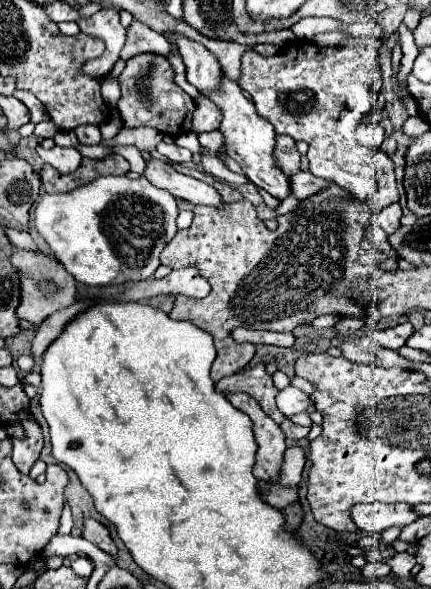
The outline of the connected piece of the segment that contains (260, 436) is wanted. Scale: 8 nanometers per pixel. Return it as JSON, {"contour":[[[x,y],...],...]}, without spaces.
{"contour":[[[241,392],[227,396],[229,402],[245,412],[253,422],[253,434],[255,442],[259,444],[257,450],[257,462],[253,466],[253,474],[257,480],[277,484],[281,480],[281,466],[283,466],[283,452],[285,452],[285,436],[277,422],[269,420],[261,408],[257,408],[257,402],[251,396],[245,396]]]}

